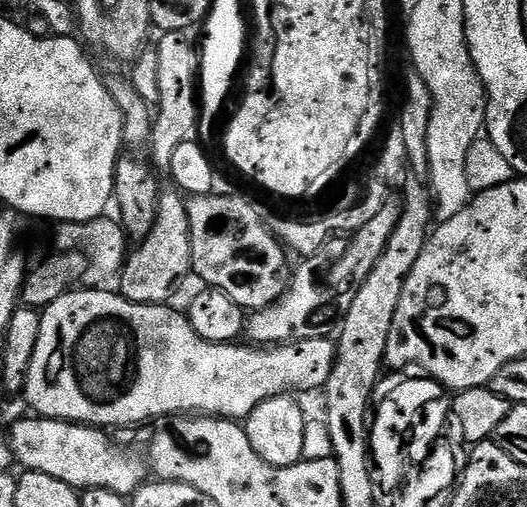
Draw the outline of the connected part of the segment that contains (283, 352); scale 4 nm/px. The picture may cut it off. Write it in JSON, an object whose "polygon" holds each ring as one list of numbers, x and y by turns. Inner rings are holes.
{"polygon":[[75,288,67,289,66,293,61,294,56,301,52,303,52,305,45,307,41,311,42,319,40,320,40,336,36,340,36,352,32,352,32,360,30,361,30,367,28,368,28,376,26,377,26,389,24,391,24,399,26,398,26,402,28,405,34,409,33,413,35,415,41,416,43,418,58,418,62,422,80,422,84,426,96,426,99,428,111,428,110,426,134,426,137,422,146,422,149,423,151,420,161,419,163,416,190,416,190,415,198,415,198,416,213,416,215,418,228,418,231,420,245,420,248,415,250,415,256,407,264,400,268,400,269,398,277,398,279,396,285,395,287,392,298,392,294,390,318,390,321,391,323,387,326,385,326,381,328,380,328,376,332,372,332,368,334,367,334,355,336,353,336,346,333,341,329,337,325,338,305,338,304,340,300,340,299,342,284,342,281,344,266,344,266,345,258,345,258,344,245,344,246,346,242,346,243,344,231,344,228,342,209,342,208,340,204,340,200,337,197,332,191,328,190,319,186,317,185,313,181,309,173,310,170,307,170,304,159,304,159,305,150,305,148,303,136,303,130,302,129,299,123,297,122,294,115,292,113,290,96,290,100,288,90,288,94,290,74,290]]}

